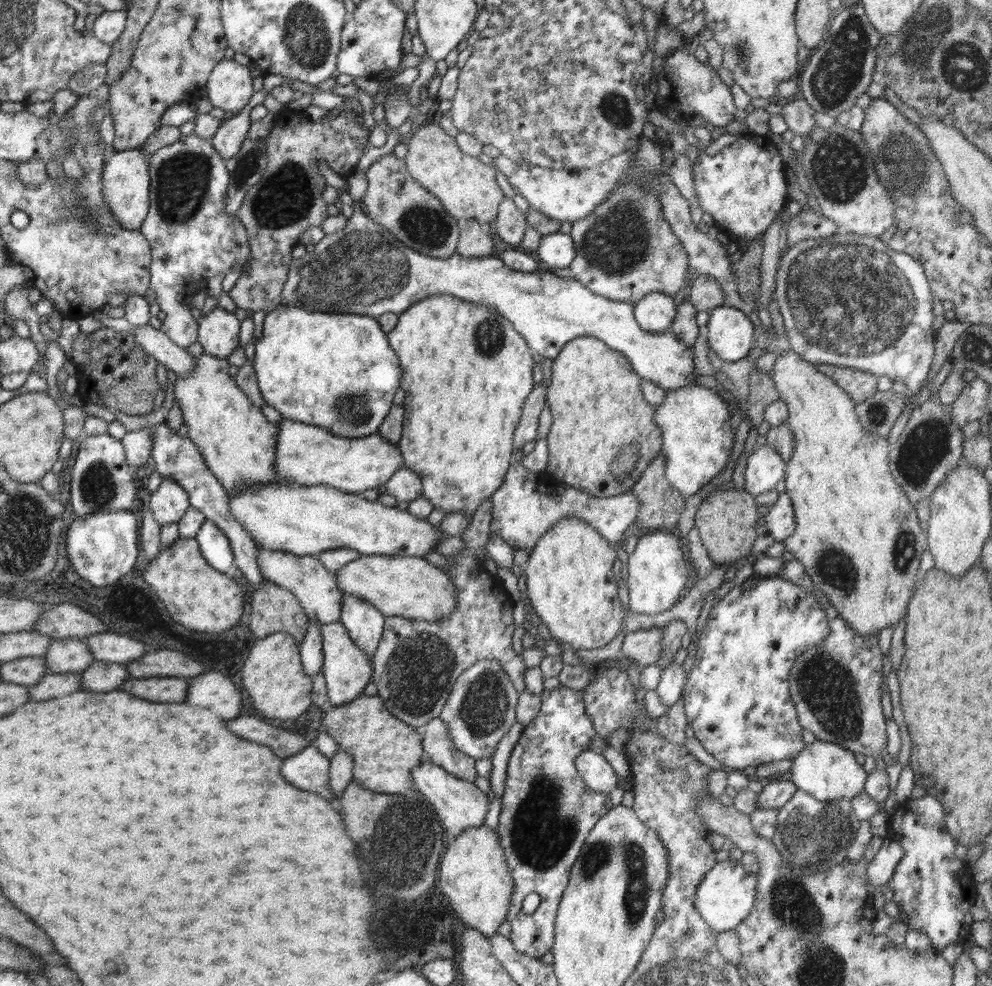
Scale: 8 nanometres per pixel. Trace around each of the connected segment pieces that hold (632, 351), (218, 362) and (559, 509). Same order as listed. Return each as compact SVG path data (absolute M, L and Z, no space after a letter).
M354 202L353 211L344 229L326 235L316 245L306 245L307 253L302 258L291 259L287 281L282 289L282 302L300 305L308 312L352 313L378 318L384 313L404 312L416 301L442 293L494 309L513 324L514 330L524 337L532 351L544 358L556 359L561 348L575 338L594 337L626 356L641 379L652 380L665 391L678 390L694 382L697 372L691 348L678 340L671 330L666 333L646 332L640 328L634 316L633 303L598 296L572 276L561 278L549 269L536 269L534 272L512 270L497 256L465 257L454 253L444 259L432 258L408 248L372 221L362 211L359 202Z
M202 353L195 359L196 367L190 374L177 376L174 385L175 400L183 414L183 434L198 447L210 472L220 481L228 494L237 492L246 484L270 484L284 480L275 469L275 452L279 428L264 417L261 407L252 404L236 381L228 376L229 364L226 359Z
M511 460L508 472L491 496L491 532L503 538L513 549L532 552L536 541L558 519L581 518L596 529L610 544L623 540L626 530L637 518L640 506L634 493L628 491L616 496L597 497L555 481L545 471L530 472L520 462Z

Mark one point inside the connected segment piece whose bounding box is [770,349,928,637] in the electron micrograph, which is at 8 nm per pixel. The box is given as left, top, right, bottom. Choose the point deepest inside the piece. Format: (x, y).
(857, 535)

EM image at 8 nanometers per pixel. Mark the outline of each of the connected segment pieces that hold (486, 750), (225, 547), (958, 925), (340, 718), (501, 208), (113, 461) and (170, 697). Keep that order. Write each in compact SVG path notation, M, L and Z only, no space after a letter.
M482 659L462 671L439 714L454 746L474 760L492 758L501 736L517 721L515 708L519 700L518 693L497 660Z
M205 519L195 539L199 544L202 557L216 571L225 574L234 565L230 541L214 522Z
M930 795L915 799L908 798L899 804L894 814L890 816L888 831L889 837L892 837L894 842L898 842L904 851L904 856L896 865L894 874L887 884L894 893L893 901L900 908L898 922L906 924L905 929L919 930L927 934L933 948L938 952L941 952L948 944L962 944L966 936L960 936L960 934L966 926L970 926L968 922L964 922L964 918L968 914L966 906L972 906L975 900L970 902L968 894L962 888L962 882L960 882L962 874L960 872L967 864L962 864L954 853L957 843L946 830L942 803Z
M361 695L352 703L330 708L323 714L322 730L351 754L354 781L375 793L403 797L410 792L411 772L422 760L422 731L392 716L379 697Z
M504 197L498 205L498 216L496 216L498 236L512 247L520 249L527 226L525 214L514 205L512 198Z
M107 432L96 436L87 435L81 440L71 475L70 504L76 517L83 517L96 511L130 511L132 503L137 502L135 475L126 462L124 445L121 440Z
M130 678L128 682L124 682L122 690L152 702L184 702L188 686L182 678Z

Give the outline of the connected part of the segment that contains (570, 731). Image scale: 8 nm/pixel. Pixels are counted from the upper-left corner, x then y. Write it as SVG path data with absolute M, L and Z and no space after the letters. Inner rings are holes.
M560 684L554 690L543 690L539 714L523 728L507 764L504 792L501 796L501 813L497 838L505 854L514 883L511 903L507 912L514 948L528 956L541 957L550 951L555 937L555 918L564 889L569 883L571 868L592 827L613 806L608 794L592 790L575 767L576 757L589 748L595 737L594 725L586 714L582 691L570 690ZM530 892L540 896L540 904L532 914L522 911L522 901Z

